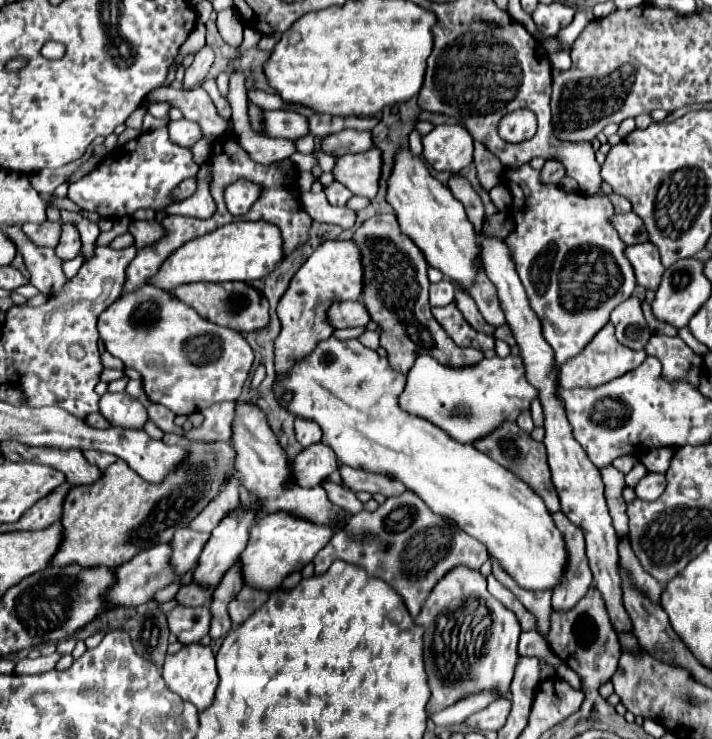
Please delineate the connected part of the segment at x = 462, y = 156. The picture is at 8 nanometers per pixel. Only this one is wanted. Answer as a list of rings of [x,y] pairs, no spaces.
[[[440,124],[422,136],[424,158],[434,170],[460,172],[472,162],[474,140],[462,124]]]

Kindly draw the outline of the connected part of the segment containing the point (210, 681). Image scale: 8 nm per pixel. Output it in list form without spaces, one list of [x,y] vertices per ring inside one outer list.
[[[188,644],[184,646],[178,654],[166,656],[164,668],[162,668],[162,678],[166,686],[182,696],[186,702],[192,702],[200,712],[212,706],[214,694],[218,688],[218,672],[216,672],[216,662],[210,646],[200,646],[200,644]]]

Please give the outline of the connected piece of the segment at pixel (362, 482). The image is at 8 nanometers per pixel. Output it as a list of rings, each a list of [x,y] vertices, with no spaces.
[[[340,466],[338,468],[340,476],[342,476],[342,482],[358,492],[358,490],[366,490],[370,494],[374,492],[382,492],[384,496],[394,496],[394,494],[400,494],[404,490],[402,482],[398,480],[388,480],[386,476],[382,474],[372,474],[364,468],[352,468],[352,466]]]

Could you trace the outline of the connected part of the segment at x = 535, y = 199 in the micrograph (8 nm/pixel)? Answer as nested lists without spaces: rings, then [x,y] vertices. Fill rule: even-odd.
[[[530,164],[506,170],[506,186],[514,198],[514,230],[504,242],[510,248],[510,256],[528,294],[530,306],[542,322],[542,334],[546,342],[554,348],[556,366],[560,366],[568,358],[578,354],[594,338],[594,334],[608,324],[610,312],[634,292],[634,268],[624,254],[626,244],[620,240],[618,232],[610,222],[610,218],[614,216],[614,206],[606,196],[566,192],[556,184],[542,184],[540,172],[534,170]]]

